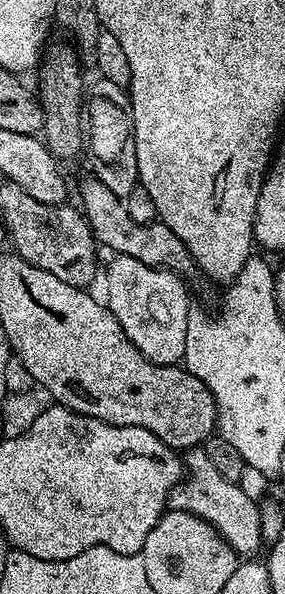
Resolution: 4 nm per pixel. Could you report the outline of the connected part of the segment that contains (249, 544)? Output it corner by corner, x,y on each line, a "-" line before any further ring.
202,449
188,450
186,455
185,474
179,480
178,485
172,489
171,495
167,499
167,507
170,510
188,511
189,514
205,520
211,527
214,527
216,533
239,557
254,556
255,550
264,546
261,537
259,503
251,500
242,491
242,486
238,482
226,480
217,473
216,468

